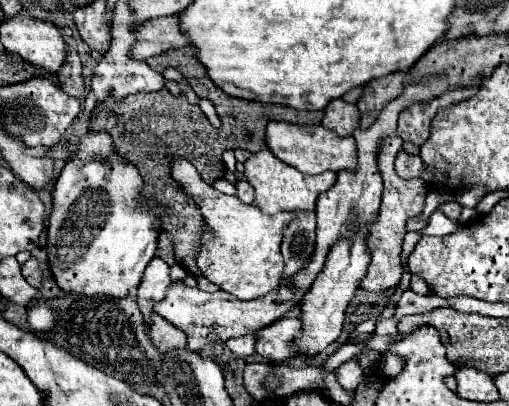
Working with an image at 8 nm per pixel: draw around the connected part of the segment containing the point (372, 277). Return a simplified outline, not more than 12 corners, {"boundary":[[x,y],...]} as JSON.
{"boundary":[[402,139],[380,145],[382,205],[372,223],[372,263],[360,287],[382,291],[402,277],[406,221],[424,209],[424,179],[394,171]]}

